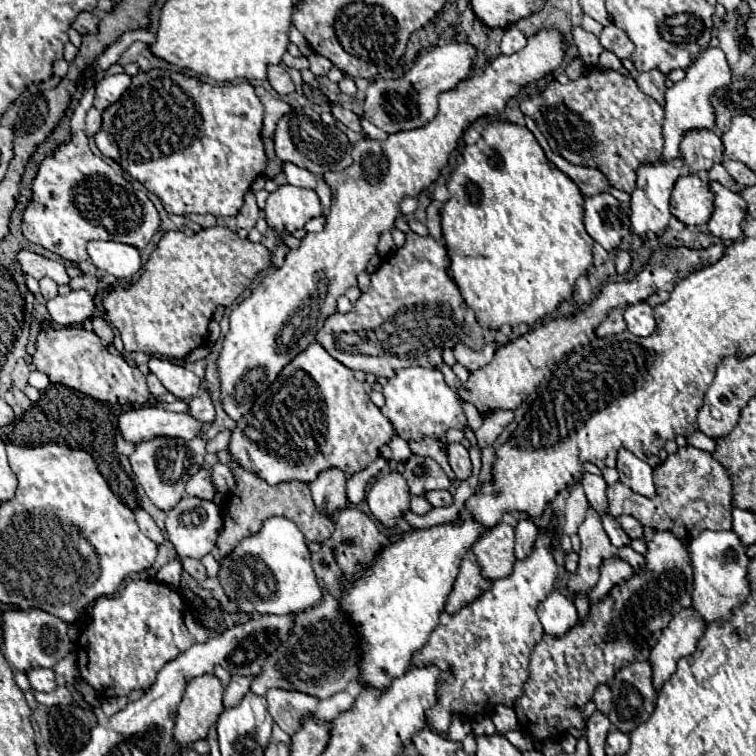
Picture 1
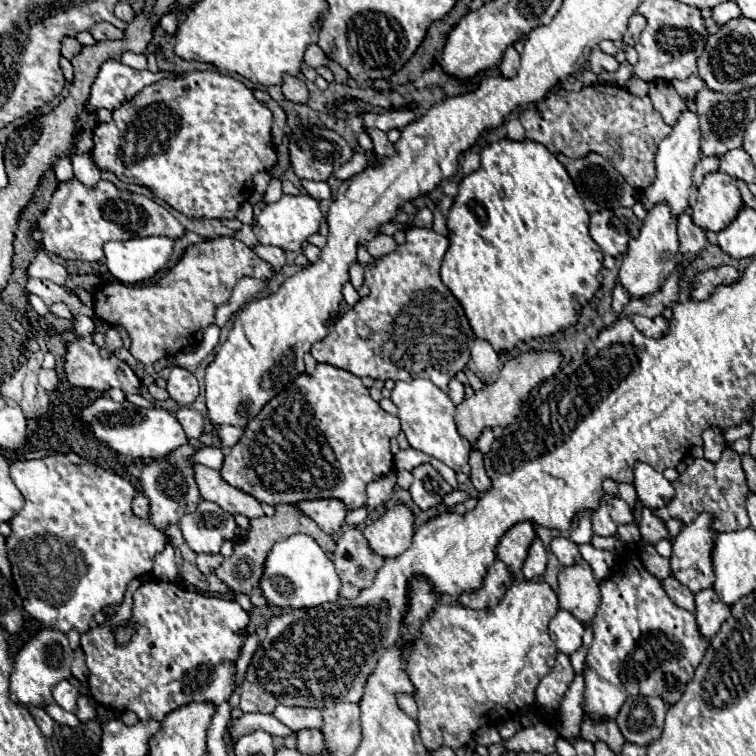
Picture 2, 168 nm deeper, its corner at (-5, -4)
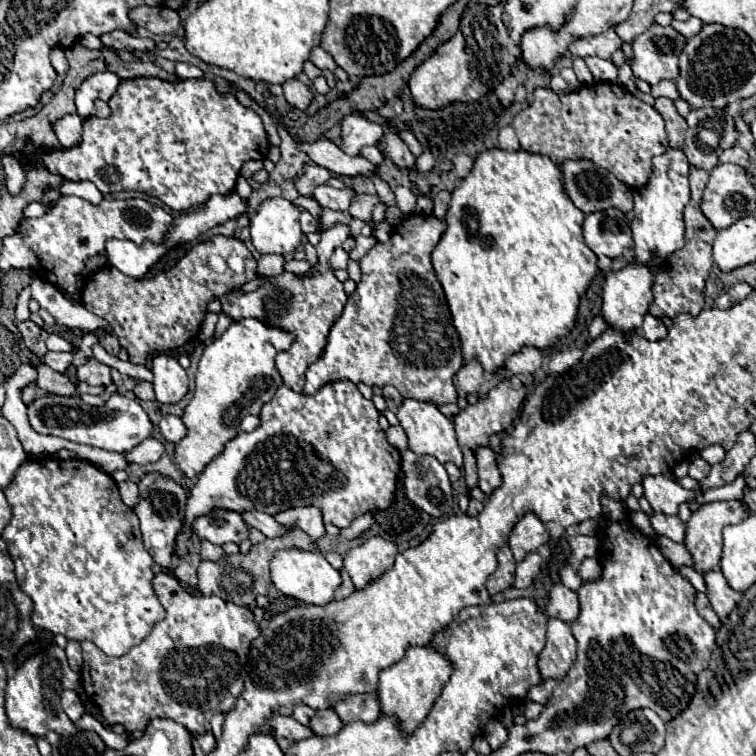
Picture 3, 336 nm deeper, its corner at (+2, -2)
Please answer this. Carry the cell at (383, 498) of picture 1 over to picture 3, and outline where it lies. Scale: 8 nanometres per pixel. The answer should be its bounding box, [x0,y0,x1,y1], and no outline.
[344,538,396,590]

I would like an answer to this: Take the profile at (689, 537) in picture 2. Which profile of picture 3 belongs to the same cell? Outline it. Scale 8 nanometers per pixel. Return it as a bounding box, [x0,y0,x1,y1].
[686,500,750,572]

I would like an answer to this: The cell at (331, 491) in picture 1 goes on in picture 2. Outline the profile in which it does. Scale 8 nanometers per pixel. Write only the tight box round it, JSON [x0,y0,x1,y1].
[299,498,347,534]

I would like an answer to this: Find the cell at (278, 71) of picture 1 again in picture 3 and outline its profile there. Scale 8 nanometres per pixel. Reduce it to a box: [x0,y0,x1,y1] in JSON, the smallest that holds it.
[282,78,314,112]

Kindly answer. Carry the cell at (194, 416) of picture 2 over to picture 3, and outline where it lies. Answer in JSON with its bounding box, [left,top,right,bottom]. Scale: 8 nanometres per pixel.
[158,414,186,442]

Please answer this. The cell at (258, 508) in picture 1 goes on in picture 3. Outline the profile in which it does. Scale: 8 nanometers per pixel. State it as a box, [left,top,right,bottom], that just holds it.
[198,528,316,608]

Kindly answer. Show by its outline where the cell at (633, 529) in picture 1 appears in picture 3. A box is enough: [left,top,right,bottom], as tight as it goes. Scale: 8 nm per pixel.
[650,512,686,542]

